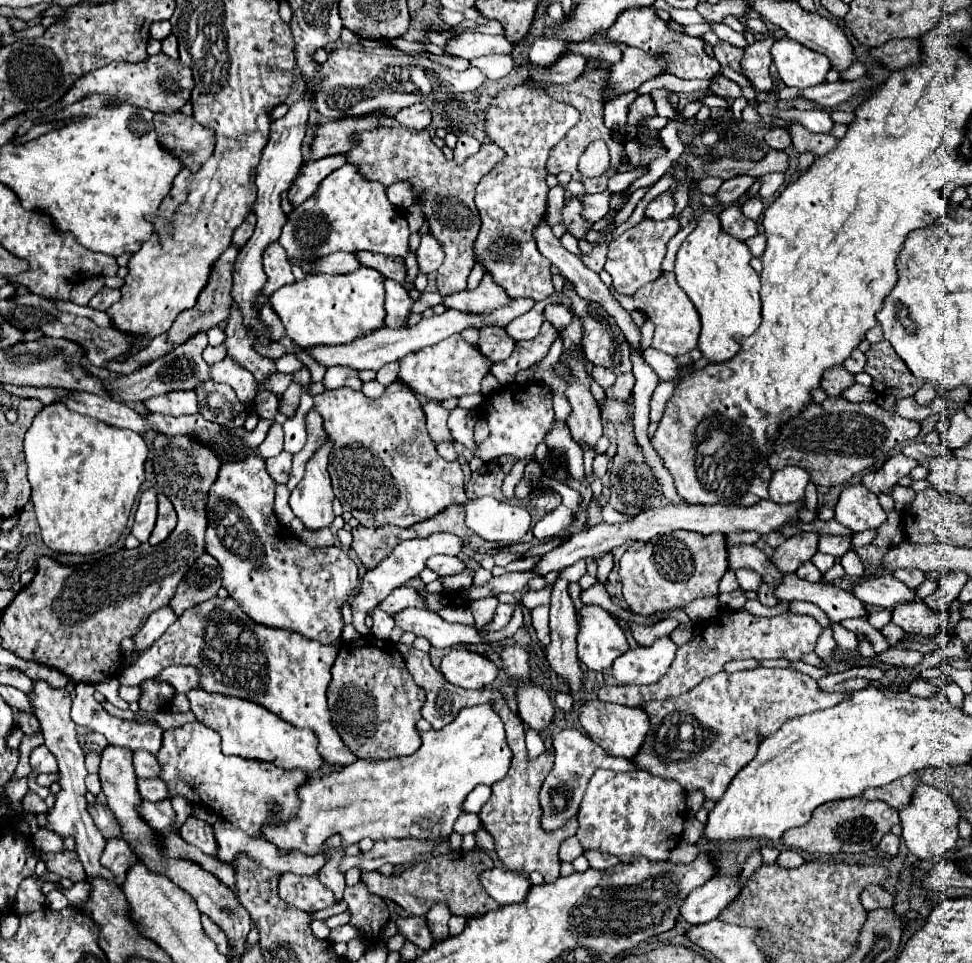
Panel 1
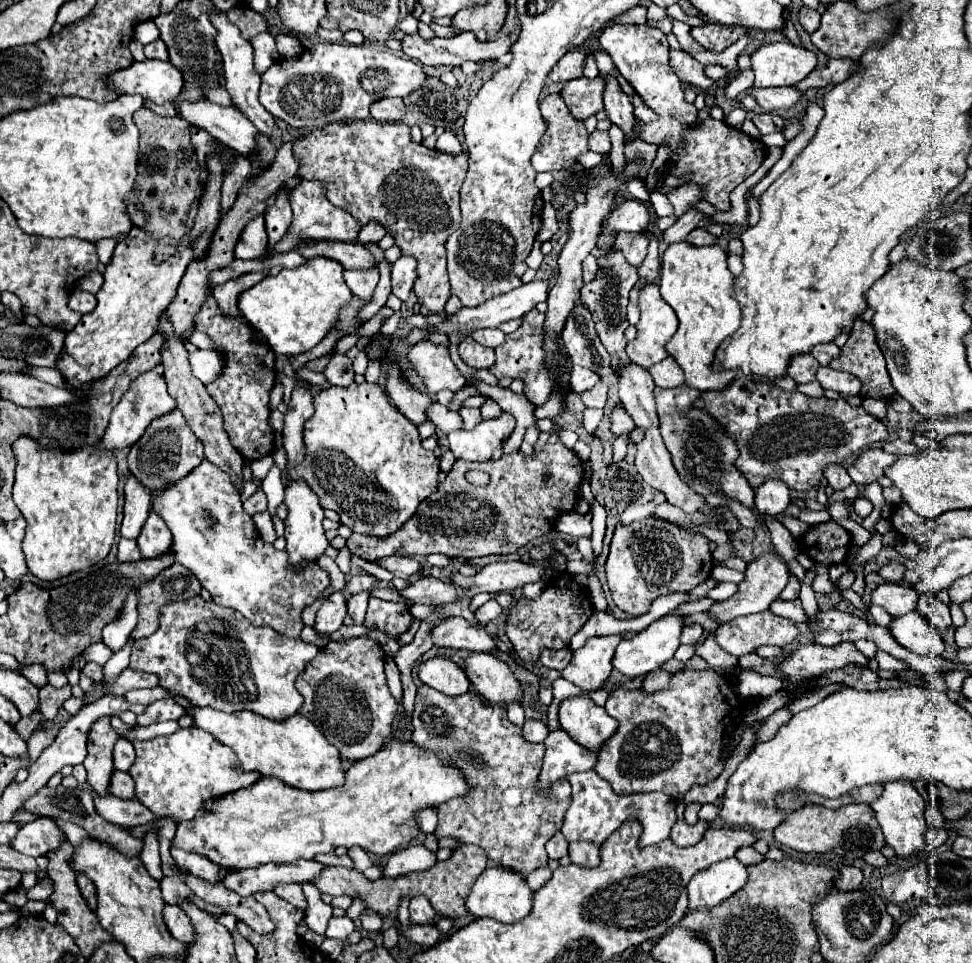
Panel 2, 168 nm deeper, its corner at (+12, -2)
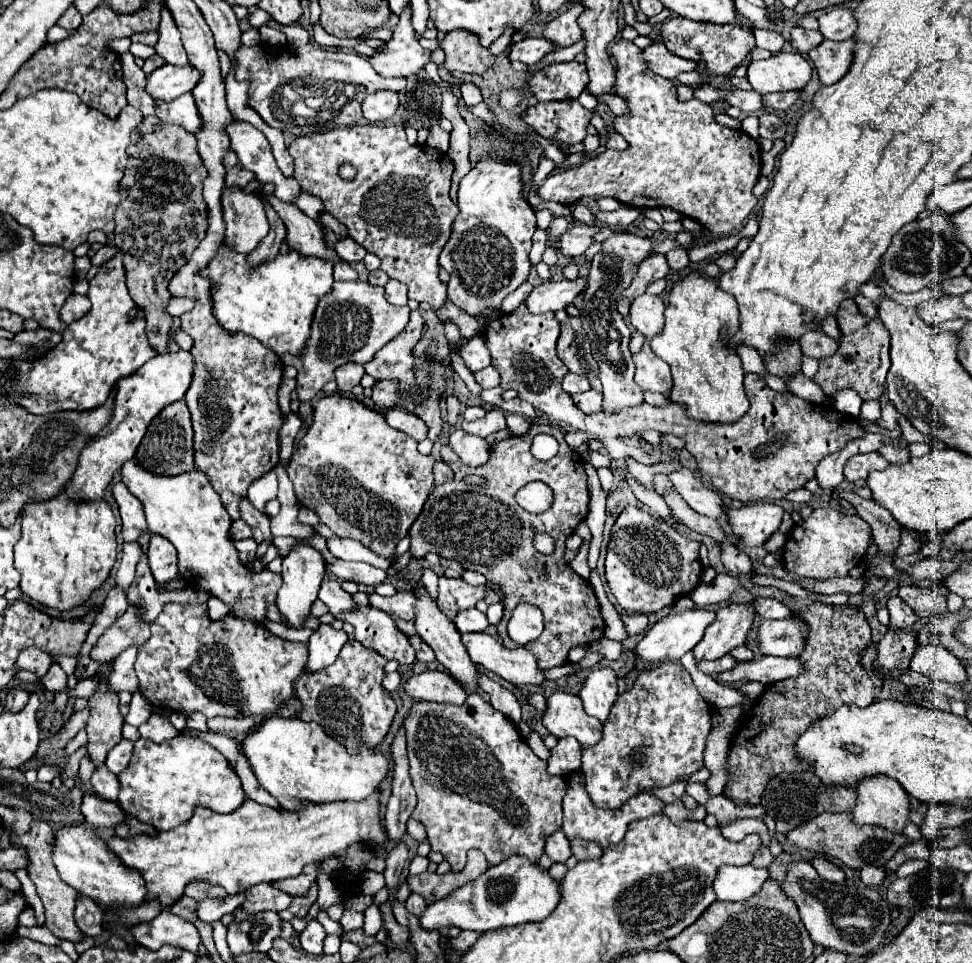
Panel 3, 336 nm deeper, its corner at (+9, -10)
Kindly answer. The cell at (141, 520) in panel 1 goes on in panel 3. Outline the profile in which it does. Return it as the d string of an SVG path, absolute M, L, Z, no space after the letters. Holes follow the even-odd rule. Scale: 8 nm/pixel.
M119 481L113 487L113 495L117 499L119 505L119 513L123 519L123 541L137 541L143 533L149 533L149 525L145 519L145 511L143 511L143 503L127 489L127 485L123 485L123 481Z

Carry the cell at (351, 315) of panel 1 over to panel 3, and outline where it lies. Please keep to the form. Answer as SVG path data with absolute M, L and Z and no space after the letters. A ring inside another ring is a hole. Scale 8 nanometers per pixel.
M223 245L201 275L215 285L211 297L215 301L213 311L215 317L219 317L219 323L227 331L253 335L279 357L301 355L311 335L317 303L333 291L333 265L317 257L303 257L297 251L289 251L287 255L279 255L273 263L251 269L243 255Z

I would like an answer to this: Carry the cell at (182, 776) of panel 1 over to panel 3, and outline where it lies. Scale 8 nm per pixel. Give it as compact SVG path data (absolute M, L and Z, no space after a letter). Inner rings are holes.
M181 735L163 743L137 739L131 763L125 771L121 771L119 781L121 793L117 803L123 807L123 811L159 831L169 831L187 823L199 805L219 813L229 813L247 799L243 785L227 757L223 757L209 743Z

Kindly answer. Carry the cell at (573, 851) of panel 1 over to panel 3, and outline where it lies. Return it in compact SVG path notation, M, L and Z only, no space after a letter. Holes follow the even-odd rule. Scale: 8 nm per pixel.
M557 831L555 835L551 835L551 839L547 839L545 853L549 855L549 859L551 859L553 863L565 863L565 861L571 857L569 841L567 841L567 837L563 835L563 831Z

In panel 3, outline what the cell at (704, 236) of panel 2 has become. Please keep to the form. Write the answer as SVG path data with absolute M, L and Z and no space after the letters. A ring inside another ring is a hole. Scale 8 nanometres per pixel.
M675 249L675 251L669 251L667 253L667 259L669 259L669 267L679 271L679 269L685 269L691 261L689 261L689 251L687 249Z

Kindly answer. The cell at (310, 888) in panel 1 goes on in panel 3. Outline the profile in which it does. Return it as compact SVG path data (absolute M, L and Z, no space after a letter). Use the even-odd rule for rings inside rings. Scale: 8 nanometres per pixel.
M261 883L255 887L247 889L247 899L243 903L243 909L257 913L257 911L283 911L291 905L291 895L287 895L285 891L277 889L271 883Z

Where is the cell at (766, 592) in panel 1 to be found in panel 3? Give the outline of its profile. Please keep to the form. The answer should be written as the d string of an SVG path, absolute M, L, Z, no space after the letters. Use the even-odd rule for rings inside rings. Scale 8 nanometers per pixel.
M729 603L715 611L715 621L705 629L703 639L693 647L695 659L719 659L733 647L745 643L757 619L755 603Z

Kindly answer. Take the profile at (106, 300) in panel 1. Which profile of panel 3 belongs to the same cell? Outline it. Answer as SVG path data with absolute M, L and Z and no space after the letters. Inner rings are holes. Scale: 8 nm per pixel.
M73 293L73 295L67 299L67 303L63 305L61 315L63 315L63 321L65 321L65 323L73 323L73 321L81 319L83 315L87 315L89 309L91 309L91 301L89 301L85 295Z

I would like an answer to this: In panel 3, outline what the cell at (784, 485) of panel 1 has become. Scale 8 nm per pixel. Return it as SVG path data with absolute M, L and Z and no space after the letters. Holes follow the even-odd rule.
M755 503L741 509L731 509L727 519L733 533L743 539L747 547L765 543L781 525L785 509L775 503Z

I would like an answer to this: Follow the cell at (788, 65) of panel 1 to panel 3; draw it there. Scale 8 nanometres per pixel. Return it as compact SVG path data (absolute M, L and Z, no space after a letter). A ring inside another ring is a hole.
M777 53L767 61L751 61L747 67L747 79L753 91L767 95L777 91L799 91L811 79L811 65L799 53Z

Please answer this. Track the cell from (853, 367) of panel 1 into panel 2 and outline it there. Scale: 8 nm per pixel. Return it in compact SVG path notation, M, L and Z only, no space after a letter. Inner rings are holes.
M820 343L820 347L814 347L810 353L820 365L828 365L830 359L840 355L840 349L836 347L836 343Z

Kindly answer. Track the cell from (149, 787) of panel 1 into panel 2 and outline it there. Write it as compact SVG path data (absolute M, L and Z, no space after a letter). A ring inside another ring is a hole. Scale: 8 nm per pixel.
M114 771L112 779L110 779L110 795L120 797L120 799L134 799L134 783L132 777L128 773L122 771Z

